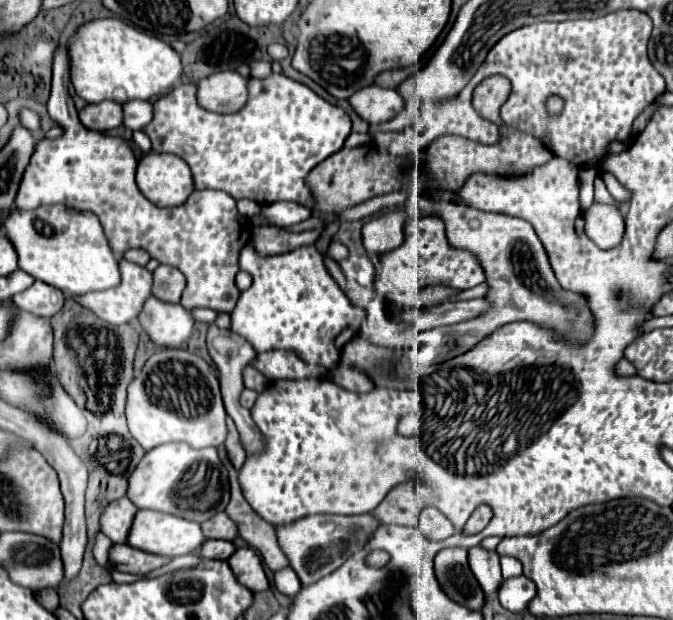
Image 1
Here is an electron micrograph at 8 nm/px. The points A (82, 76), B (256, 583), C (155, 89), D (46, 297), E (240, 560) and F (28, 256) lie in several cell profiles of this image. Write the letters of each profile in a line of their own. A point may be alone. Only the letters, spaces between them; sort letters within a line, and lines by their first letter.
A C
B E
D
F

